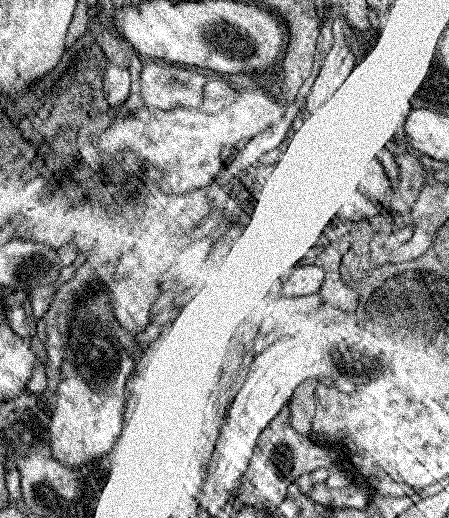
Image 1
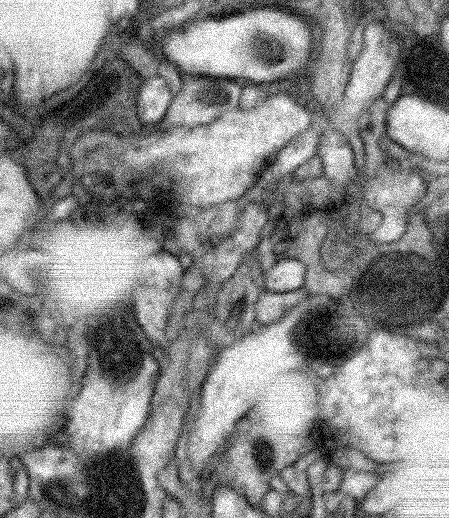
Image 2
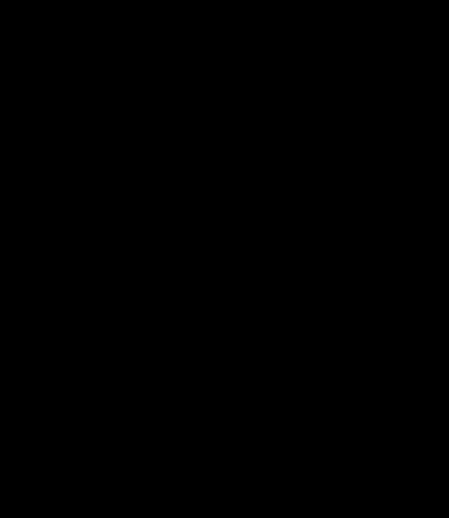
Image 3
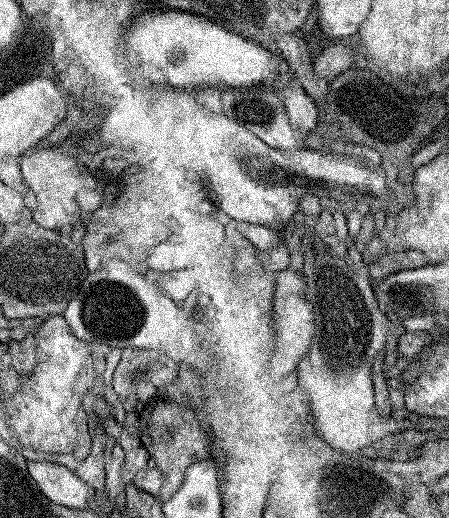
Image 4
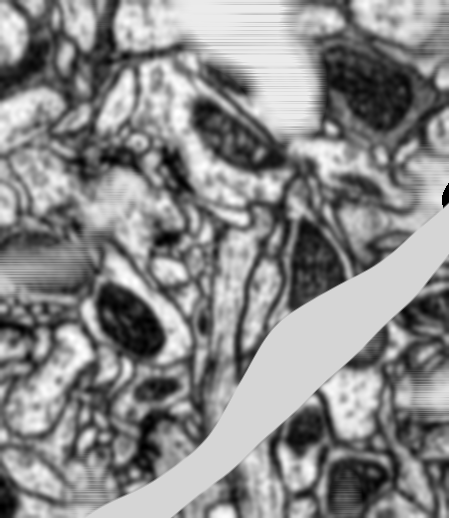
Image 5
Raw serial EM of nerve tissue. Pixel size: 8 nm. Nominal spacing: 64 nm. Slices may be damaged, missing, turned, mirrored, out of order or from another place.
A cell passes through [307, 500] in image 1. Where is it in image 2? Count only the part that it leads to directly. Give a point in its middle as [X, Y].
[304, 503]

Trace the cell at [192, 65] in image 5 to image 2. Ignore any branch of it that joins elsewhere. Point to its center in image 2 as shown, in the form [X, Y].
[252, 97]

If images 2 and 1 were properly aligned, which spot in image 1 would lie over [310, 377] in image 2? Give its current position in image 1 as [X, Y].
[333, 390]

